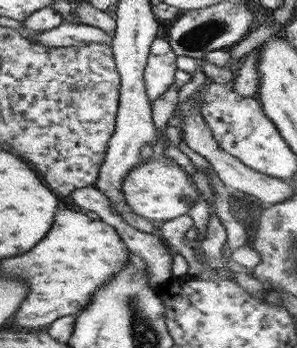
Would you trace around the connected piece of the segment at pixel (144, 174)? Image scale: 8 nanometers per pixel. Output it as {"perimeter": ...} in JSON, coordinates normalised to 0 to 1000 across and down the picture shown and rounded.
{"perimeter":[[[525,445],[438,491],[418,517],[414,552],[434,601],[508,635],[562,638],[633,618],[677,575],[657,517],[640,514],[626,486],[599,463],[559,445]]]}

